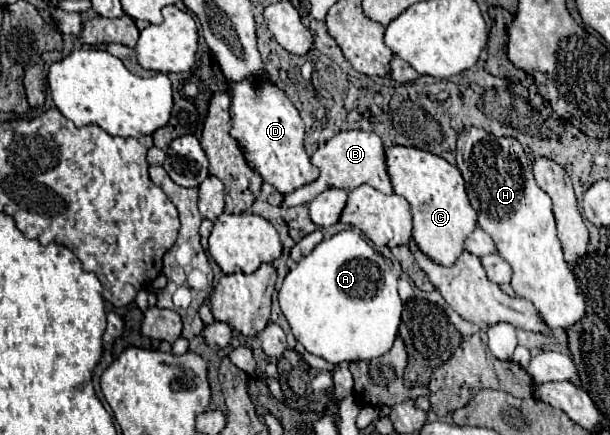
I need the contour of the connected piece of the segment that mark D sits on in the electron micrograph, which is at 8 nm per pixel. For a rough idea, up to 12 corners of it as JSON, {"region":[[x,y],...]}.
{"region":[[271,81],[231,83],[231,135],[283,195],[319,177]]}

